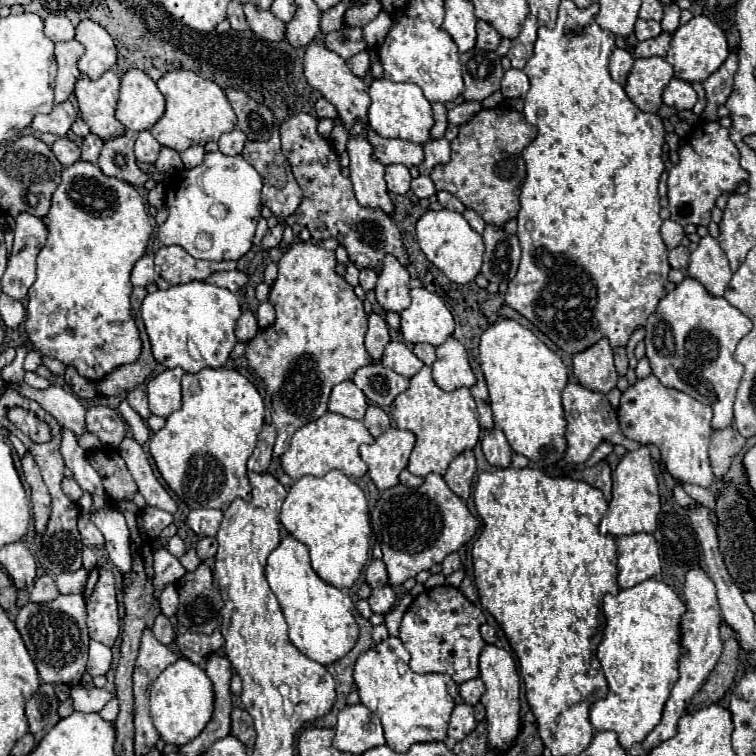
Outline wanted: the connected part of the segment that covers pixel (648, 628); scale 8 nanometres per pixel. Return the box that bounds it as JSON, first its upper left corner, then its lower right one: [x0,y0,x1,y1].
[590,580,686,750]

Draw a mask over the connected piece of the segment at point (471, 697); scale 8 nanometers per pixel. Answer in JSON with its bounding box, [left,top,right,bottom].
[460,678,486,706]

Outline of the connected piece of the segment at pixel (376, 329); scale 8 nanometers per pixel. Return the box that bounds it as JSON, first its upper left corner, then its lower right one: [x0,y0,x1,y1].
[366,314,390,362]

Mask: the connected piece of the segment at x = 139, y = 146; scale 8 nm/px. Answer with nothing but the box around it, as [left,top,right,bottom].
[134,130,160,164]

